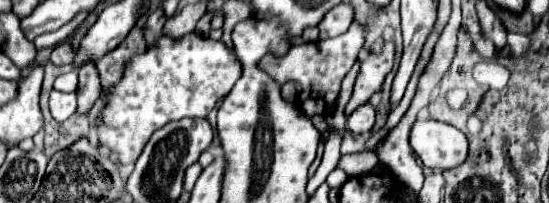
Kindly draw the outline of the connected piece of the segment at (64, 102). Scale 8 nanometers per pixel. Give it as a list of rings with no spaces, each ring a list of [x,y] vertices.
[[[53,89],[49,97],[49,109],[57,122],[65,122],[77,110],[76,92],[63,93]]]

